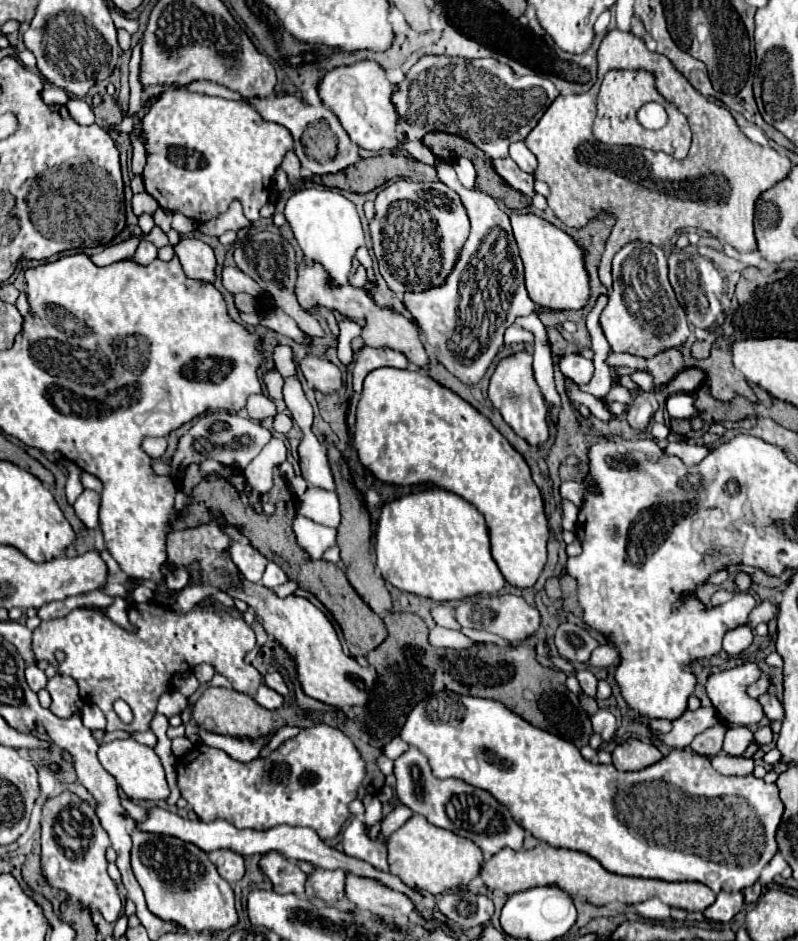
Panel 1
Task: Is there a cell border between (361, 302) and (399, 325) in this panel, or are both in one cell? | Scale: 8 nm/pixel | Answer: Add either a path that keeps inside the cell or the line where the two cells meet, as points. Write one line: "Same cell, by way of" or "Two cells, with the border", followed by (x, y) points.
Same cell, by way of (380, 316)

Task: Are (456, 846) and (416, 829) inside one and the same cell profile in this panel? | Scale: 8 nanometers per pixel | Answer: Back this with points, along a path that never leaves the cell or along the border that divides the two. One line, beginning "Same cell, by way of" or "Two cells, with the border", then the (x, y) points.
Same cell, by way of (422, 851)

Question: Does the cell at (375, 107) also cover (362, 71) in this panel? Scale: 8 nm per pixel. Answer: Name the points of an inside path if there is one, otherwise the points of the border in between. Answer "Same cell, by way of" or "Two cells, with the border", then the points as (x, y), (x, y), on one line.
Same cell, by way of (366, 91)

